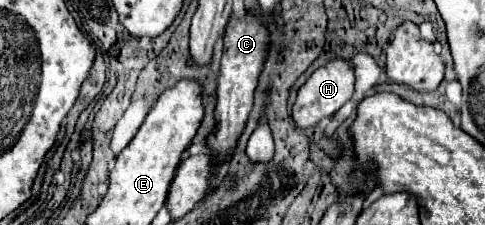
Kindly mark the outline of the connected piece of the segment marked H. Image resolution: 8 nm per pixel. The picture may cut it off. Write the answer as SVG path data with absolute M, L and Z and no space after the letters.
M333 59L325 67L319 67L297 93L297 101L293 105L293 121L299 127L307 129L307 127L317 125L321 119L335 115L351 99L351 95L355 91L353 83L355 83L353 67L345 59Z

